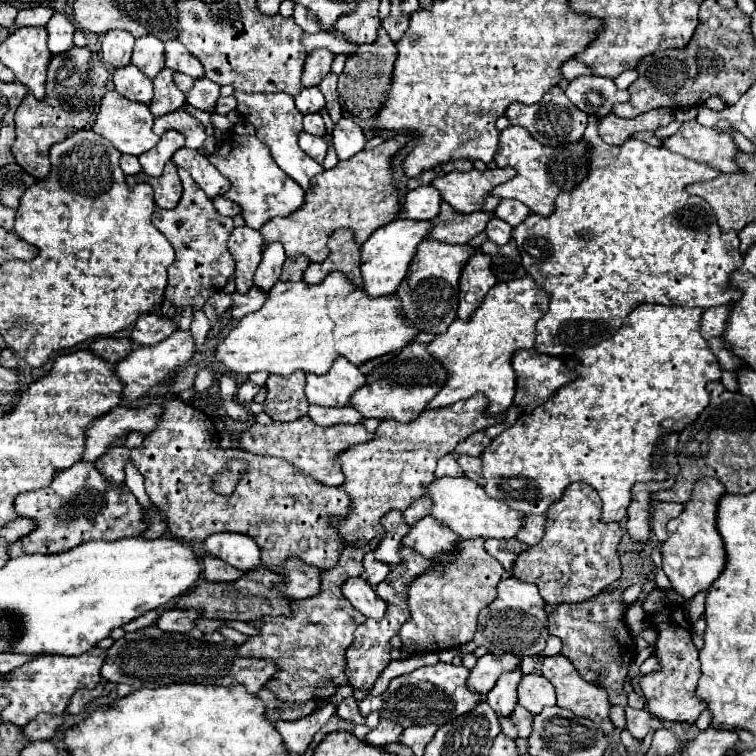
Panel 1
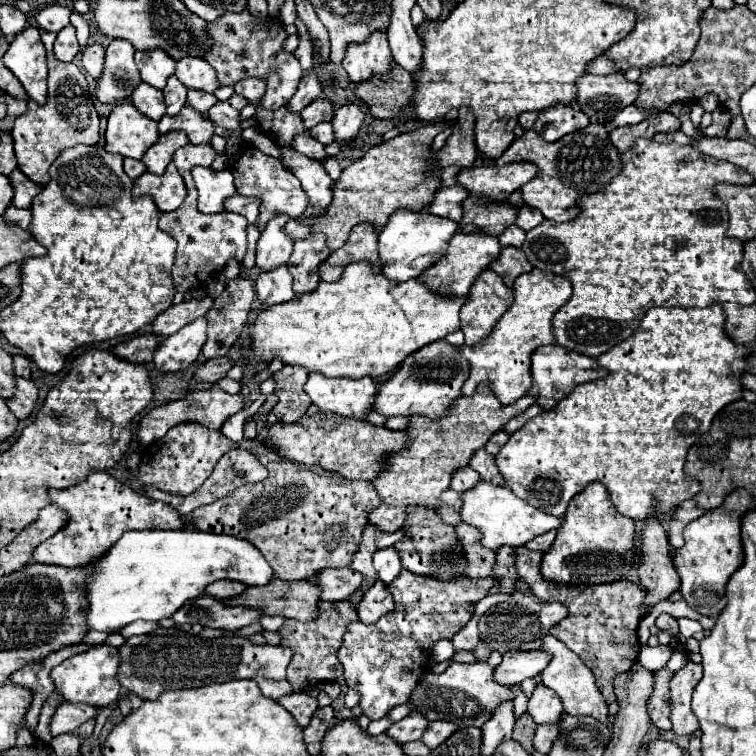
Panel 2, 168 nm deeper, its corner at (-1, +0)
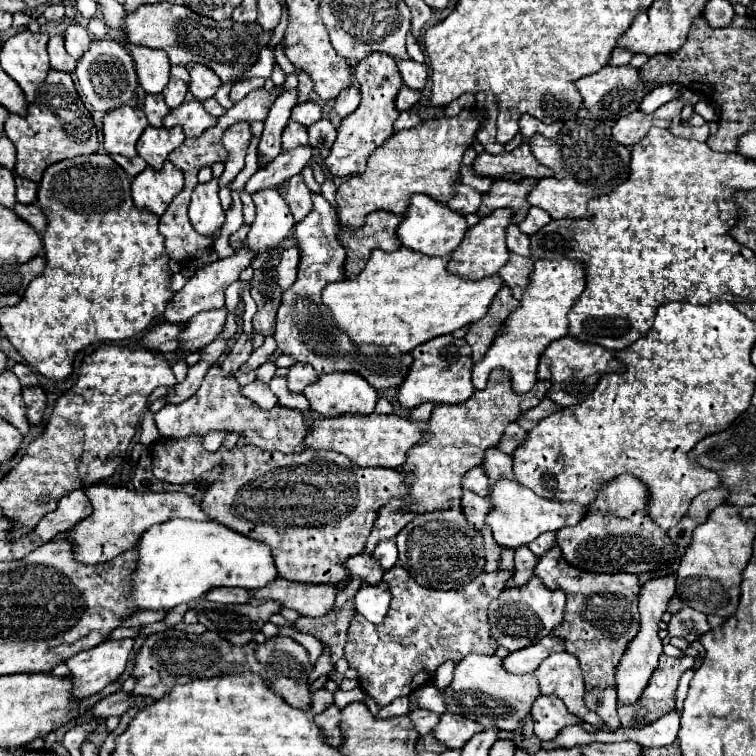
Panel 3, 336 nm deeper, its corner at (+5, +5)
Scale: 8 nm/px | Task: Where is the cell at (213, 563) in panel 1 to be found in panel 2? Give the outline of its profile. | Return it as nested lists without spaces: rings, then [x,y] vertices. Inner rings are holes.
[[[222,580],[222,582],[212,582],[208,588],[206,588],[206,594],[210,594],[212,598],[218,598],[218,600],[224,600],[224,598],[232,598],[236,594],[242,594],[244,586],[242,582],[230,582],[230,580]]]

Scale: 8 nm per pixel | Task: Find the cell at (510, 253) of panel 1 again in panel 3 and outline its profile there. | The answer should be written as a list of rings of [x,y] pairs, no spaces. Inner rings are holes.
[[[510,253],[510,261],[500,269],[500,277],[510,287],[512,297],[518,301],[520,301],[520,297],[530,281],[532,265],[534,265],[534,261],[530,257],[520,257],[516,253]]]

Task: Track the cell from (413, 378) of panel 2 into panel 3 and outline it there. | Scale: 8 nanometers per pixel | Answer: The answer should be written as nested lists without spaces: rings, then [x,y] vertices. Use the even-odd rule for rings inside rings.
[[[440,335],[436,341],[426,341],[412,351],[414,363],[398,389],[398,401],[402,407],[414,409],[420,403],[464,403],[472,397],[474,385],[470,381],[472,373],[472,351],[466,339],[456,339],[452,335]]]

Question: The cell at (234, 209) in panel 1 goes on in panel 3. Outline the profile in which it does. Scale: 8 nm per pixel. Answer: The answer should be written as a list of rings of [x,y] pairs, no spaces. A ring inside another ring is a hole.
[[[302,145],[300,149],[292,149],[292,151],[282,151],[268,167],[258,169],[250,177],[250,181],[246,183],[246,191],[252,195],[264,187],[284,183],[288,177],[298,175],[308,165],[310,157],[312,157],[310,145]]]

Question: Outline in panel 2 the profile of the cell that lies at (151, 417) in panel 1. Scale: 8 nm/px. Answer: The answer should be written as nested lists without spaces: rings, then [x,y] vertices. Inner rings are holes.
[[[210,386],[206,390],[196,390],[192,394],[188,394],[186,398],[180,398],[180,400],[174,400],[174,402],[166,402],[166,404],[160,404],[156,408],[152,408],[138,424],[136,428],[136,436],[140,440],[142,446],[148,446],[152,444],[154,440],[160,440],[162,436],[166,436],[166,432],[180,424],[180,422],[200,422],[204,424],[206,428],[212,428],[212,430],[218,430],[222,426],[222,422],[226,418],[230,418],[232,414],[240,412],[244,408],[244,400],[240,394],[226,394],[224,390],[220,390],[218,386]]]

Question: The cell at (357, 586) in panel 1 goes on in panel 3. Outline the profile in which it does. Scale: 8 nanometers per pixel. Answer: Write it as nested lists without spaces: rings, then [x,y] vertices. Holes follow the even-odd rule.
[[[382,581],[378,585],[364,585],[356,593],[354,603],[356,603],[356,611],[364,615],[370,623],[380,623],[390,609],[390,599],[392,595],[388,593],[388,585],[384,585]]]

